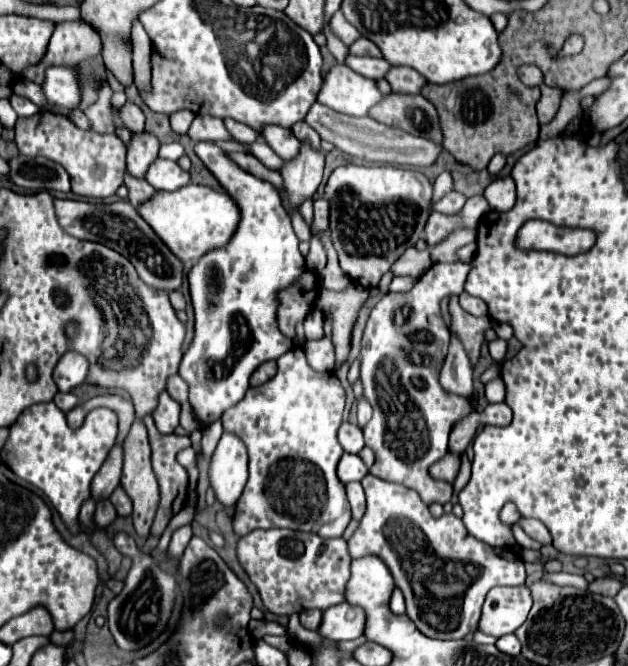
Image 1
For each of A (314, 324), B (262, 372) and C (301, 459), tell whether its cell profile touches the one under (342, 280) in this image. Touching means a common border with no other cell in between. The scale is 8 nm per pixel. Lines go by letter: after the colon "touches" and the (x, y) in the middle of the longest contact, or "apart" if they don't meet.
A: apart
B: apart
C: apart

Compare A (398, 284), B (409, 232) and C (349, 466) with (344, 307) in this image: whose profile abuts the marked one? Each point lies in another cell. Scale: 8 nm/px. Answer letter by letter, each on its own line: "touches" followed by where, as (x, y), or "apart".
A: apart
B: touches (361, 285)
C: apart

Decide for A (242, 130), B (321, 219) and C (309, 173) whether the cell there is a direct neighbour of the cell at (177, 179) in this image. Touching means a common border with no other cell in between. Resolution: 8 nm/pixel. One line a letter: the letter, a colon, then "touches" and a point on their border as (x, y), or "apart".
A: apart
B: apart
C: apart

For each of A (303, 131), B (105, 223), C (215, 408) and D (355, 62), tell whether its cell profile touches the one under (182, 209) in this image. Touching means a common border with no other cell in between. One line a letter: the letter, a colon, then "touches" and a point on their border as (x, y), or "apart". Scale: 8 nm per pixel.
A: apart
B: touches (160, 238)
C: touches (233, 233)
D: apart

